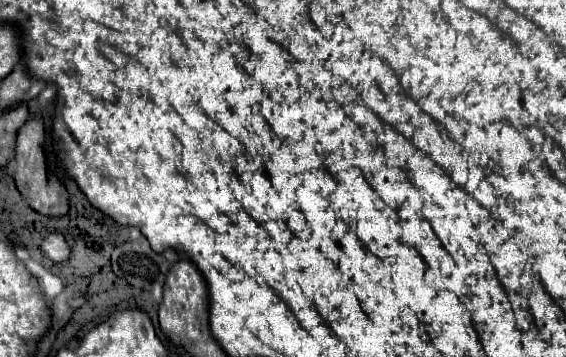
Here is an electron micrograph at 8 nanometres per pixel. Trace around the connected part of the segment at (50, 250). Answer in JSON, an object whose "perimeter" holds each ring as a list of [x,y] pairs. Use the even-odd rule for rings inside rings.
{"perimeter":[[[53,230],[47,238],[43,238],[39,250],[43,252],[43,256],[47,256],[53,264],[61,264],[65,260],[71,258],[71,252],[73,252],[73,246],[67,244],[65,236],[57,230]]]}

